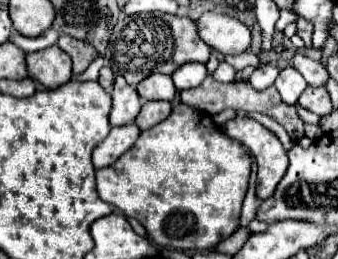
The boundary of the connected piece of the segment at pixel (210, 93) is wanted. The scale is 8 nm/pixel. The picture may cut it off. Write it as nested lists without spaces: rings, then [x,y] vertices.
[[[207,75],[205,81],[203,81],[199,87],[181,91],[179,97],[181,97],[181,103],[187,103],[187,105],[191,105],[191,107],[195,107],[195,109],[201,109],[201,111],[205,111],[205,113],[209,113],[209,115],[217,115],[217,113],[223,111],[223,109],[233,109],[233,111],[237,111],[237,113],[253,113],[253,111],[265,113],[265,115],[273,117],[277,123],[281,123],[281,125],[287,129],[287,133],[291,135],[293,141],[297,141],[297,139],[301,139],[301,137],[305,135],[305,133],[303,133],[303,121],[301,121],[301,117],[297,115],[297,107],[283,103],[281,97],[279,97],[279,93],[277,93],[277,89],[275,89],[273,85],[267,87],[265,91],[257,91],[257,89],[251,87],[249,81],[219,83],[219,81],[215,81],[211,75]]]

